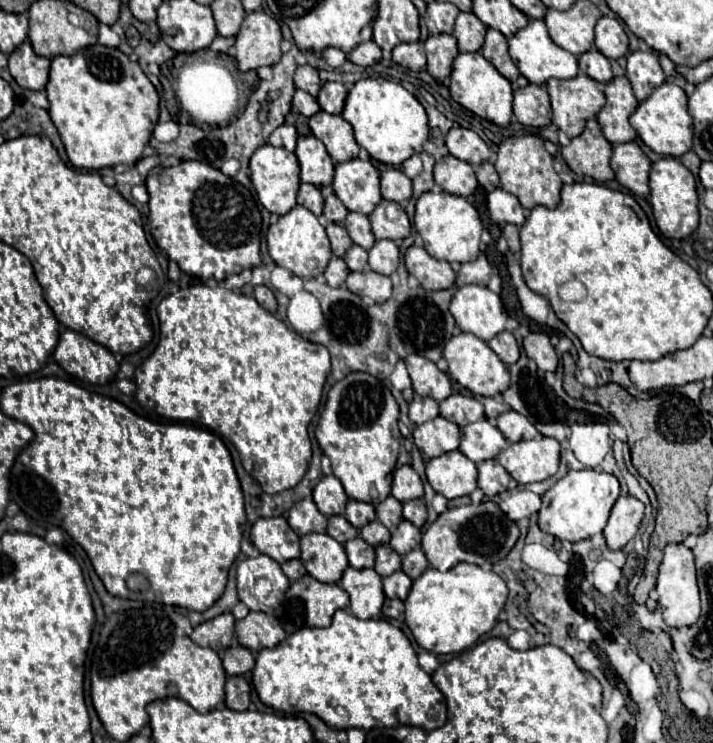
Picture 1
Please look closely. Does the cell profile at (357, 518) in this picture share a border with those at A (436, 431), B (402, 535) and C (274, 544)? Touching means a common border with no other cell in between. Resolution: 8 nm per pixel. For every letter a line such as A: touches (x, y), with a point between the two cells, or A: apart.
A: apart
B: apart
C: apart

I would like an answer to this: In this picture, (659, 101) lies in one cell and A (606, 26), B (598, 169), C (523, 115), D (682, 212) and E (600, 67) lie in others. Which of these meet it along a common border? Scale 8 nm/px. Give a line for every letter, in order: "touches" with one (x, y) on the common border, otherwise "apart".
A: apart
B: apart
C: apart
D: touches (670, 156)
E: apart

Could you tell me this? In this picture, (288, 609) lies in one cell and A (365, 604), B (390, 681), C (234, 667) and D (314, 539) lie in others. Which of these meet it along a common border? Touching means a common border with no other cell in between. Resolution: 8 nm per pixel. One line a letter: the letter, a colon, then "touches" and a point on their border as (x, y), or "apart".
A: touches (346, 592)
B: touches (317, 627)
C: apart
D: touches (321, 580)

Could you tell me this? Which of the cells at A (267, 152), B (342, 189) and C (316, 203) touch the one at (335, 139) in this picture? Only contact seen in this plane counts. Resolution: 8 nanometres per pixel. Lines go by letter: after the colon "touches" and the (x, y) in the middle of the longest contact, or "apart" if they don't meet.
A: apart
B: touches (345, 160)
C: apart

